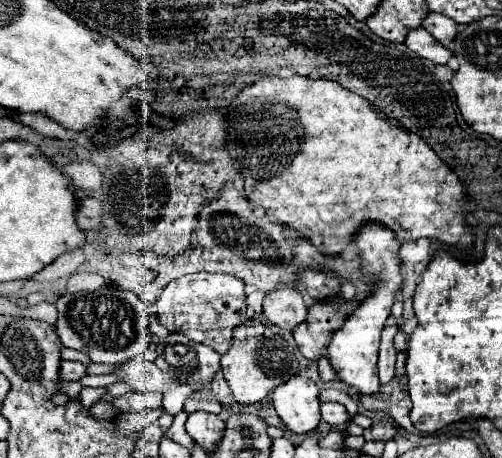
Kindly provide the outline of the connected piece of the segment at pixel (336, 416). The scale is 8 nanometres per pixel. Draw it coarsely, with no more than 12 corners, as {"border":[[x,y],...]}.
{"border":[[322,403],[322,421],[330,425],[348,423],[340,403]]}

